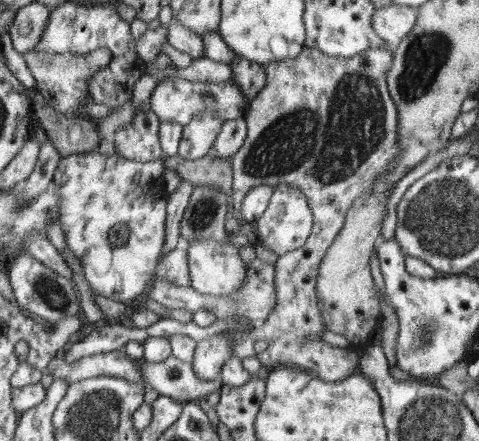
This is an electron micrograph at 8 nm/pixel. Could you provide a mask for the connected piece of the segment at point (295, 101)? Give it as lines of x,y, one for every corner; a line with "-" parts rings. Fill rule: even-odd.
388,44
386,47
366,49
352,58
329,57
322,49
304,47
294,58
269,63
268,81
261,92
250,102
250,112
246,115
247,136
240,149
233,157
233,217
242,225
244,220
241,206
246,193
258,185
277,186
288,184
297,187
309,198
308,204
313,212
312,231
307,243
294,251
279,256
276,267
276,297
272,312
266,321
257,325
257,332
237,331
231,341
233,355
243,360
256,356
268,370
283,363
294,363
299,369
313,372
325,383
344,381
354,376
358,369
358,356
354,351
342,351
330,343
324,343
320,336
326,331
326,321
322,317
320,299
317,295
318,272
321,271
322,259
337,239
338,232
346,223
346,217
354,200
364,192
370,192
374,182
380,176
388,174
394,168
394,156
400,152
398,143
398,109
388,91
387,74
391,69
393,54

